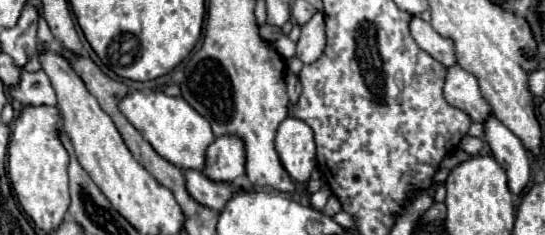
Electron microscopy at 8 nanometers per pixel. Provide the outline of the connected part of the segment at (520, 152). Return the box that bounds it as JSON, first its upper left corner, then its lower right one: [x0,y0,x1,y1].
[485,116,529,194]

